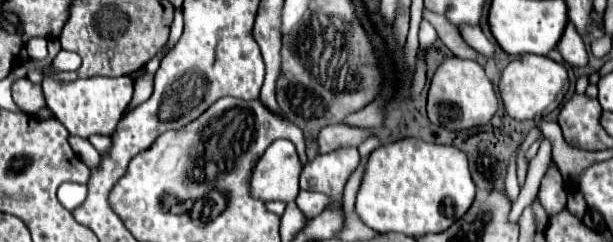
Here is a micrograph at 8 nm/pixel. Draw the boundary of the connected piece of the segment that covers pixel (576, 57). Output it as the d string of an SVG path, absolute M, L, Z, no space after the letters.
M572 21L566 23L564 33L562 33L556 49L560 51L560 55L562 55L572 67L584 67L584 65L588 63L586 47L584 47L584 43L582 43L580 33L578 33L576 27L572 25Z

